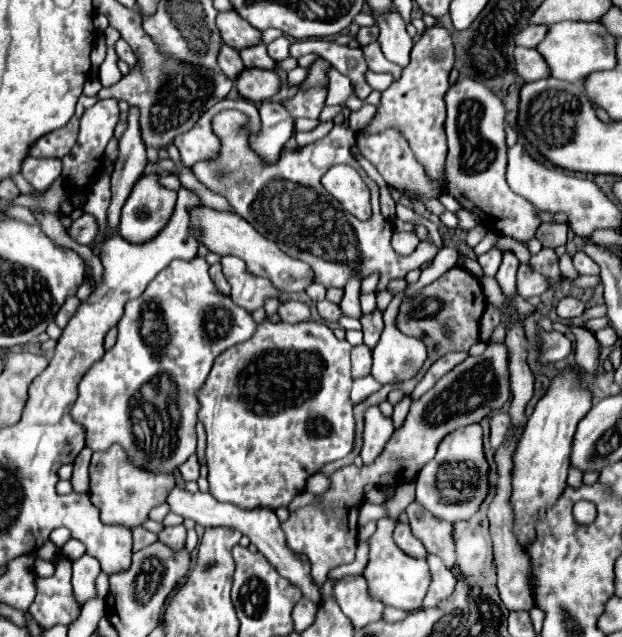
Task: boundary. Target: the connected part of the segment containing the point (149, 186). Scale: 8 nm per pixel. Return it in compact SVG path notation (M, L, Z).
M145 174L143 178L139 178L139 182L135 184L133 192L129 194L129 198L123 206L119 234L131 244L145 244L145 242L153 240L153 236L157 236L167 226L167 222L175 210L175 200L177 200L177 192L163 188L159 184L157 174Z

